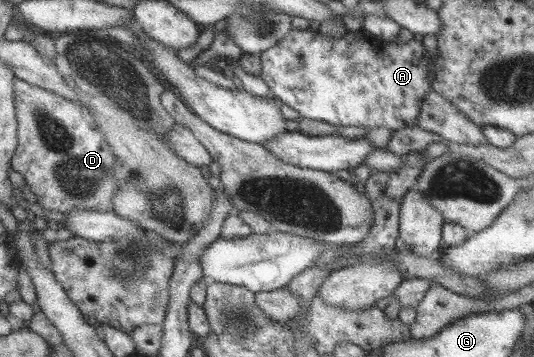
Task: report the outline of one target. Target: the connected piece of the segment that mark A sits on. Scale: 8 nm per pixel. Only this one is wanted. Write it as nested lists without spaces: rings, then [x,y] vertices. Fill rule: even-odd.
[[[293,28],[284,39],[258,55],[262,65],[260,77],[274,97],[309,120],[325,121],[337,126],[365,127],[367,132],[375,127],[386,127],[394,132],[417,126],[423,99],[428,92],[433,93],[431,81],[435,75],[427,70],[432,63],[430,54],[426,53],[419,40],[398,44],[397,36],[384,41],[366,30],[359,30],[358,33],[361,34],[358,42],[348,42],[344,36],[332,39],[322,36],[319,31],[311,32],[310,28],[303,31]]]

